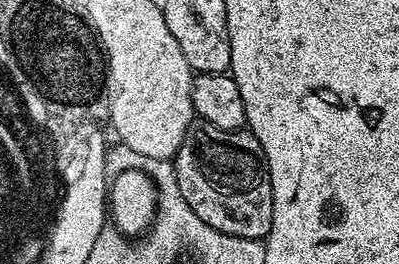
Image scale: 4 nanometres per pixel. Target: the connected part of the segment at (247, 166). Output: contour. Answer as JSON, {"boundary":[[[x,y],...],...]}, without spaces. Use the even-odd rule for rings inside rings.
{"boundary":[[[211,123],[191,126],[172,162],[184,201],[204,225],[232,237],[265,240],[272,229],[272,181],[264,149],[249,129],[216,129]]]}

